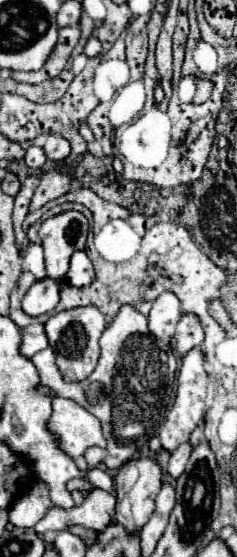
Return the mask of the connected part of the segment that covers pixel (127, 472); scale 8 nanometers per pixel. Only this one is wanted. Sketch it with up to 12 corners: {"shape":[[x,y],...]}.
{"shape":[[152,458],[118,470],[116,522],[138,534],[154,512],[162,470]]}

